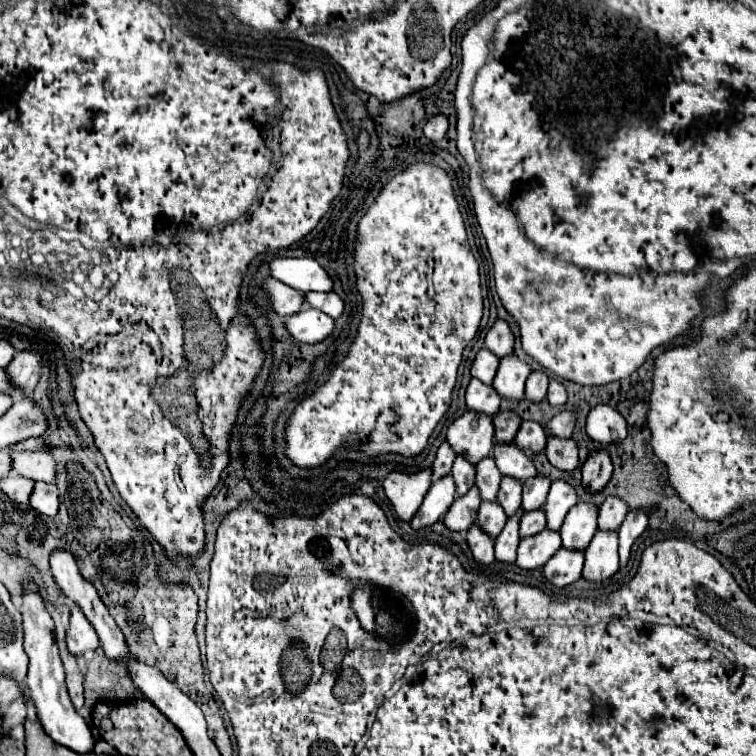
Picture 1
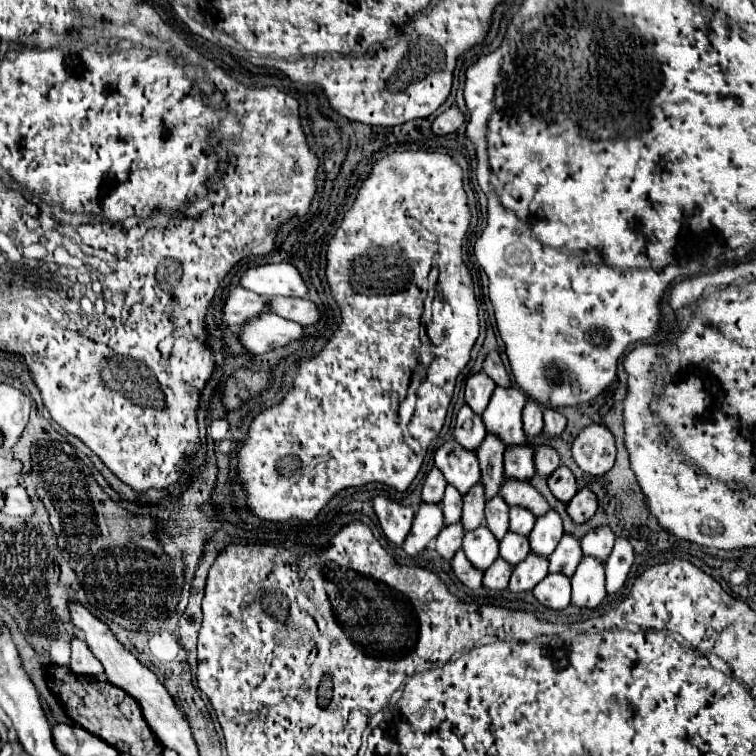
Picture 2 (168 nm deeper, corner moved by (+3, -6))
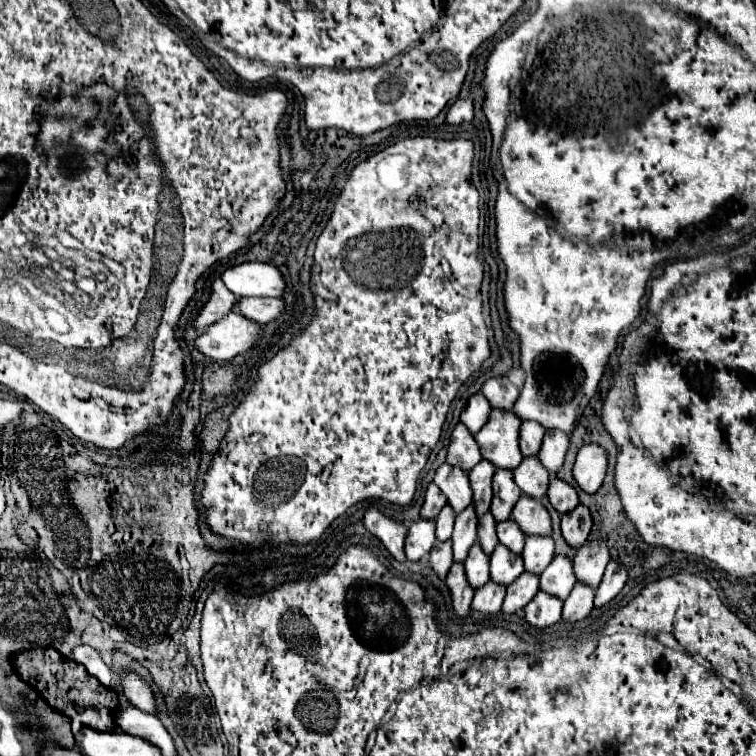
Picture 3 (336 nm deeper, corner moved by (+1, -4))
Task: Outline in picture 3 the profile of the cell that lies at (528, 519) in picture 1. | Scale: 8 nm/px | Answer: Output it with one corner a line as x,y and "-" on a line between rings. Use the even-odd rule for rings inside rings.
499,543
491,555
491,581
501,583
501,585
509,585
521,573
523,573
521,555
509,553
509,549
505,549
505,545

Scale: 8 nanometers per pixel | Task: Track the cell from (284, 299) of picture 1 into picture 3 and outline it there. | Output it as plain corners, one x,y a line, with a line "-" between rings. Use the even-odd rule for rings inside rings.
215,279
213,281
213,295
205,303
199,317
195,319
195,329
199,333
203,333
205,327
217,323
221,317
225,317
229,311
233,311
233,305
237,305
237,297
229,289
225,289
223,281

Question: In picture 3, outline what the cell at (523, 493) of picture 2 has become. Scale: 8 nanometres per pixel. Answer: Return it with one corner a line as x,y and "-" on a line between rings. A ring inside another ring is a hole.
525,493
519,497
519,501
515,503
511,517
517,521
517,525
525,531
525,535
551,535
551,517
549,511
545,509
543,503
537,503
535,497
525,497

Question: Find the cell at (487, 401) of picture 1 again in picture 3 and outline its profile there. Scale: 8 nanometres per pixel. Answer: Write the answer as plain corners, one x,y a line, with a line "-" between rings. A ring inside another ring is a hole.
457,423
453,433
451,433
447,461
451,465
459,465
467,471
473,469
481,461
481,451
477,449
475,435
471,435
469,429
465,429
461,423

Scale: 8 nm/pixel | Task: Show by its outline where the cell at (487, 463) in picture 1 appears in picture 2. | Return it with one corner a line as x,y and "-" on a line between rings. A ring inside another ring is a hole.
479,483
463,497
463,515
461,515
461,523
463,523
463,531
469,533
477,527
483,525
483,509
485,509
485,499
483,499
483,487
479,487

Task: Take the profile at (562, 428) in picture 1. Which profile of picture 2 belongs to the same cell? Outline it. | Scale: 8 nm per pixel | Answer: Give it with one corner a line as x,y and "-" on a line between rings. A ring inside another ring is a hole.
541,445
535,449
533,463
535,463
535,473
547,479
559,467
559,455
551,445

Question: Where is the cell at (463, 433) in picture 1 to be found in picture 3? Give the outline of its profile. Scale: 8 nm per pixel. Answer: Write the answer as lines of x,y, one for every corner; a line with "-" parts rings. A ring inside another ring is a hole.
443,463
435,471
433,481
445,493
445,497
447,497
449,505
455,509
455,513
463,511
473,501
473,489
469,487
469,471

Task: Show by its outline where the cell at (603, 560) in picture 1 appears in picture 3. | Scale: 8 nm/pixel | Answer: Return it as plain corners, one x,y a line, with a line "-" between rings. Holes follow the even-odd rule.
577,583
571,591
571,595
565,599
563,621
581,621
581,619
585,619
593,609
593,597
595,597
595,589
589,589
589,585

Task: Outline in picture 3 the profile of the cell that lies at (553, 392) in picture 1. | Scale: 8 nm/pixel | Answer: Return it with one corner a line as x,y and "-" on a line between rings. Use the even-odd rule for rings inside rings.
561,431
545,433
541,449
539,449
539,457
541,457
541,463
551,471
551,475
555,475
557,469
561,467
567,447
569,447
569,437
565,437
565,433

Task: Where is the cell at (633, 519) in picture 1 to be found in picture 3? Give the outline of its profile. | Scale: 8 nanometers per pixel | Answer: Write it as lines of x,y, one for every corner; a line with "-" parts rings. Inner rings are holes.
611,561
605,569
603,581
599,583
599,587
595,591
595,607
609,603
625,587
625,583
627,583
625,565
617,565
617,561

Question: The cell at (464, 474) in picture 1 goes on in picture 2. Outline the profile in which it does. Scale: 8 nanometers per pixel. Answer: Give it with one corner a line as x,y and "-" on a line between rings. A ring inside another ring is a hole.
447,485
445,497
443,497
443,517
445,517
445,525
453,525
453,523
459,521
461,505
463,505
463,497
455,491
455,487

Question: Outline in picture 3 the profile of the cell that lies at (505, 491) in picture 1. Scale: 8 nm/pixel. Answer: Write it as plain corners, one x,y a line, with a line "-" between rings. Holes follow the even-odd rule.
487,511
481,519
479,519
479,529
477,529
477,537
479,537
479,543
483,547
485,553
493,553
493,549
497,547
497,521
493,517
491,511

